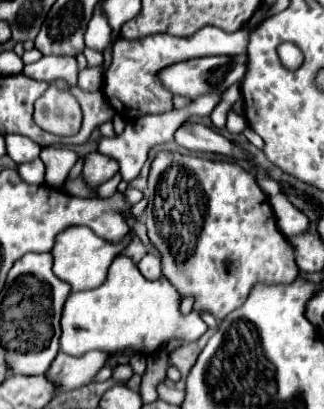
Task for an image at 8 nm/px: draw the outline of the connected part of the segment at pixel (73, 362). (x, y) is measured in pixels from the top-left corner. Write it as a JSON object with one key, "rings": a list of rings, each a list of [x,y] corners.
{"rings":[[[60,351],[52,361],[52,367],[48,369],[48,377],[52,377],[52,381],[56,381],[58,389],[62,391],[78,389],[80,385],[94,381],[96,373],[106,365],[108,357],[110,355],[104,351],[90,351],[76,359]]]}

